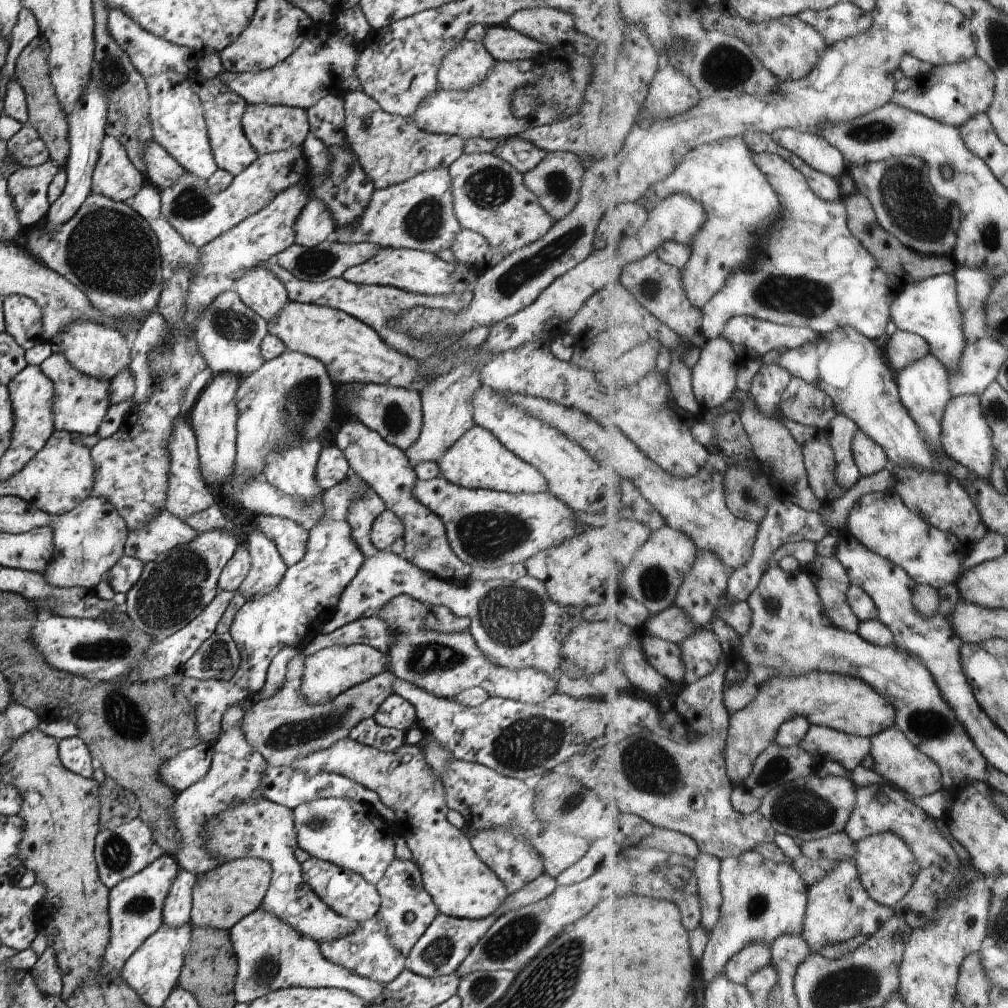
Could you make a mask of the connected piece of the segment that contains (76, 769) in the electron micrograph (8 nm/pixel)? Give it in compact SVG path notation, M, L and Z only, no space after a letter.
M80 736L64 738L58 743L58 754L64 768L88 779L93 778L94 767L90 749Z

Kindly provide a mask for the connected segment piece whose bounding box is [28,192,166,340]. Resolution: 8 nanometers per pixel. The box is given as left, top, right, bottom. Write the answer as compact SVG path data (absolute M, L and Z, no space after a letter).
M90 192L76 214L61 227L46 228L40 225L30 228L28 242L30 255L77 286L89 298L93 307L107 317L117 318L117 328L130 340L137 334L133 332L132 326L146 318L159 301L166 276L162 271L159 244L148 222L128 203L117 203Z

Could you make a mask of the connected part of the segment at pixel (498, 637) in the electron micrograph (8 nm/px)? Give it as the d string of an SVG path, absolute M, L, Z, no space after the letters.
M390 550L378 551L376 556L365 558L356 578L346 586L338 600L334 617L324 624L321 633L329 634L350 622L362 618L378 617L384 604L394 600L396 596L408 596L424 606L446 606L455 616L467 617L471 622L470 634L476 645L492 664L520 670L520 668L536 668L544 674L550 674L556 680L556 693L566 694L573 698L592 696L594 688L580 690L570 680L563 668L562 646L580 622L594 613L579 607L561 606L556 604L544 587L544 582L524 576L516 581L493 579L473 581L468 584L456 584L446 578L440 578L432 572L424 572L393 554Z

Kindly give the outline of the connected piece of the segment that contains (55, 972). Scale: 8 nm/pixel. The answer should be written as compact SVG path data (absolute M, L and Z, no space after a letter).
M48 946L42 956L33 964L30 970L35 978L40 992L48 997L60 997L63 989L61 972L57 965L55 950Z

